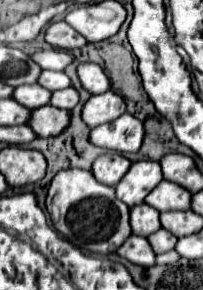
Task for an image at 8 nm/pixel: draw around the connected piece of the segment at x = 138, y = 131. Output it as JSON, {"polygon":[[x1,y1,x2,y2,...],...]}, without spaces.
{"polygon":[[126,113,112,123,104,123,92,129,90,141,98,147,118,151,118,153,136,153,144,139,144,125,134,115]]}

